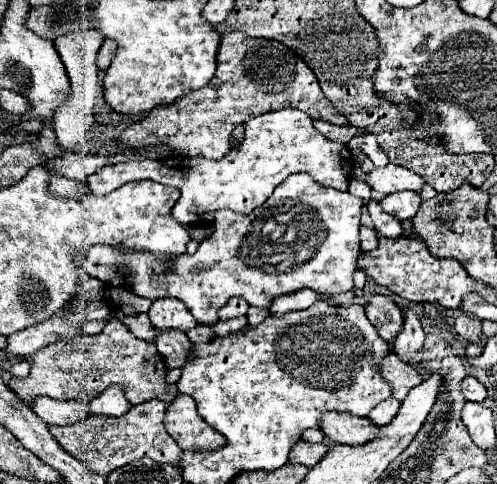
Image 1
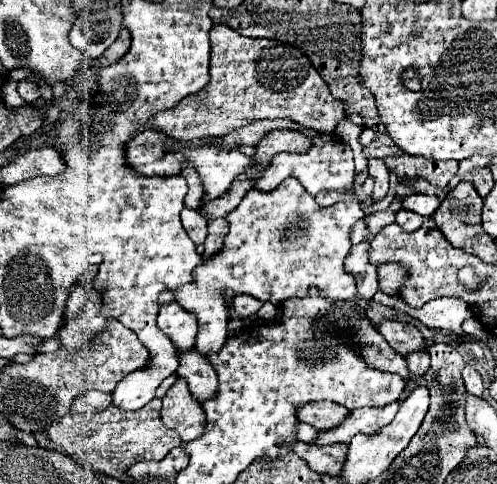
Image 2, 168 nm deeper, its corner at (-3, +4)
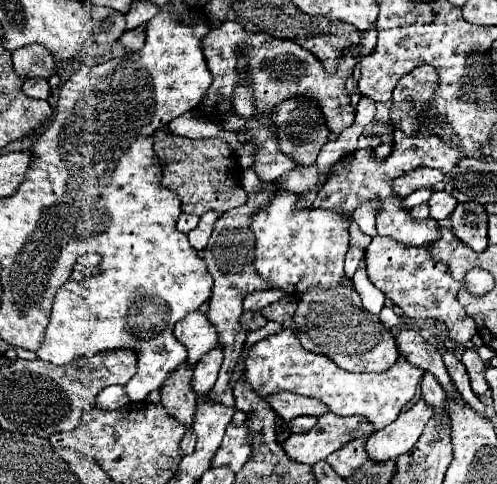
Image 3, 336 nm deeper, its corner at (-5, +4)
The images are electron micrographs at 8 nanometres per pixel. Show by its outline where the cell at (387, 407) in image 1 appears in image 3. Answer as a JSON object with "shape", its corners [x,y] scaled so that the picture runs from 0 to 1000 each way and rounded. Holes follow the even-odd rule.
{"shape":[[[660,851],[616,897],[584,897],[567,926],[579,930],[584,946],[596,955],[636,959],[656,950],[660,938],[688,926],[708,905],[740,901],[748,893],[753,880],[732,860],[676,860]]]}

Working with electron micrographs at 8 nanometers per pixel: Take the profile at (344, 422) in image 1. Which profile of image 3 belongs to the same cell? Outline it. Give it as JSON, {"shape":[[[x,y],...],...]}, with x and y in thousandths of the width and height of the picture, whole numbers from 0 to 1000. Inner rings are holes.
{"shape":[[[555,814],[555,822],[539,822],[551,851],[571,864],[571,872],[600,864],[600,860],[632,860],[644,864],[648,855],[660,855],[660,839],[644,826],[628,826],[620,818],[592,818],[592,814]]]}

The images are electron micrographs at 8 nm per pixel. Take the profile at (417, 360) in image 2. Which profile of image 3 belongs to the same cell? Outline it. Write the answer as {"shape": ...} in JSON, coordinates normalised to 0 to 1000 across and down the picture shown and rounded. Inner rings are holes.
{"shape":[[[853,769],[853,777],[849,777],[849,822],[865,835],[865,839],[889,839],[893,835],[893,826],[897,826],[897,810],[893,810],[893,802],[881,793],[881,785],[873,781],[873,773],[865,773],[865,769]]]}

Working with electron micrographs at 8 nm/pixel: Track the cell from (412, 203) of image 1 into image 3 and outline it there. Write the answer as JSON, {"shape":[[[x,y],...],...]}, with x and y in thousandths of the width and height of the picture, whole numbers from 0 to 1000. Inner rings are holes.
{"shape":[[[873,397],[869,409],[861,413],[861,426],[865,426],[865,446],[873,455],[893,455],[909,442],[909,434],[918,430],[918,413],[901,401],[901,397]]]}

